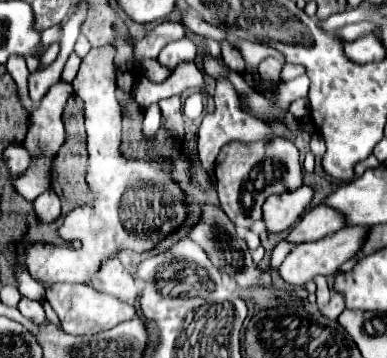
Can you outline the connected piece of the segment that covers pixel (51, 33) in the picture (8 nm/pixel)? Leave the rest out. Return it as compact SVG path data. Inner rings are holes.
M54 25L54 27L46 29L46 31L42 33L42 43L44 43L44 49L48 49L48 45L50 45L50 43L60 41L60 37L62 37L62 25Z

